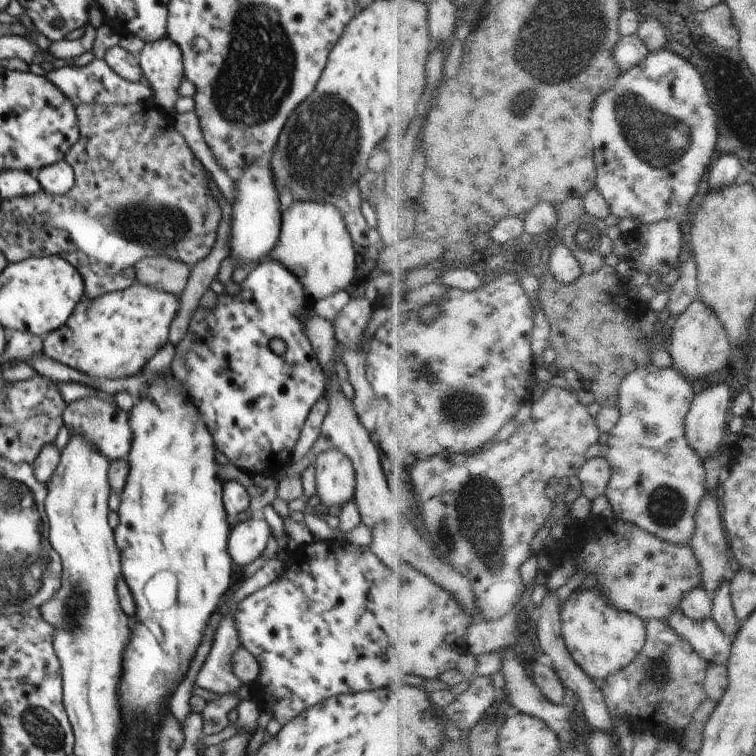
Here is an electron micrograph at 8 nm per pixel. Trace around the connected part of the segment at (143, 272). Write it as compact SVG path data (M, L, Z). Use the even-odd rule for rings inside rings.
M166 256L144 257L135 264L135 278L150 288L180 297L191 269L187 264Z

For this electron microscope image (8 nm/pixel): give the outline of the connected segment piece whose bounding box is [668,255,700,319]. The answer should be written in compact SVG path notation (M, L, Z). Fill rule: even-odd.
M692 256L681 266L682 276L672 286L670 292L669 310L672 316L679 319L690 305L700 296L699 292L699 264L696 256Z

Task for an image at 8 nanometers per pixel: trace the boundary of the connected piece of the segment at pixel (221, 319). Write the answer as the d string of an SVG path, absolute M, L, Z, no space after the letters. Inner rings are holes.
M266 260L248 274L239 286L238 294L230 296L224 291L217 295L213 309L198 305L186 336L175 346L170 368L172 376L184 384L218 451L248 474L270 477L290 464L292 449L299 440L310 410L327 392L323 368L300 320L309 305L300 280L280 262ZM273 338L286 342L286 352L282 356L270 349Z

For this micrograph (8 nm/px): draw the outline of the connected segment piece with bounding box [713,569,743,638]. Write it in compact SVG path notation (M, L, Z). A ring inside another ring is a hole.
M732 569L728 571L729 577L724 586L718 590L716 596L713 598L715 602L715 608L713 611L713 617L716 622L724 629L724 632L730 634L730 636L736 636L740 634L743 623L736 612L735 604L732 598L732 580L736 576L737 572Z

